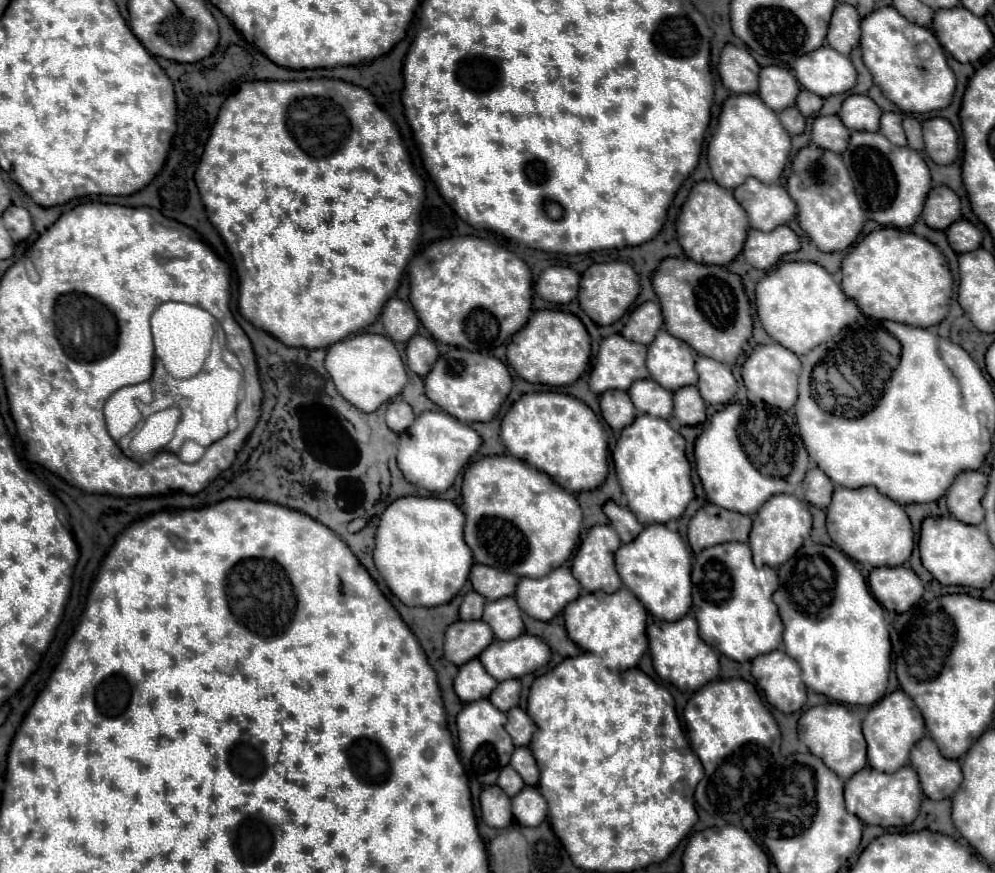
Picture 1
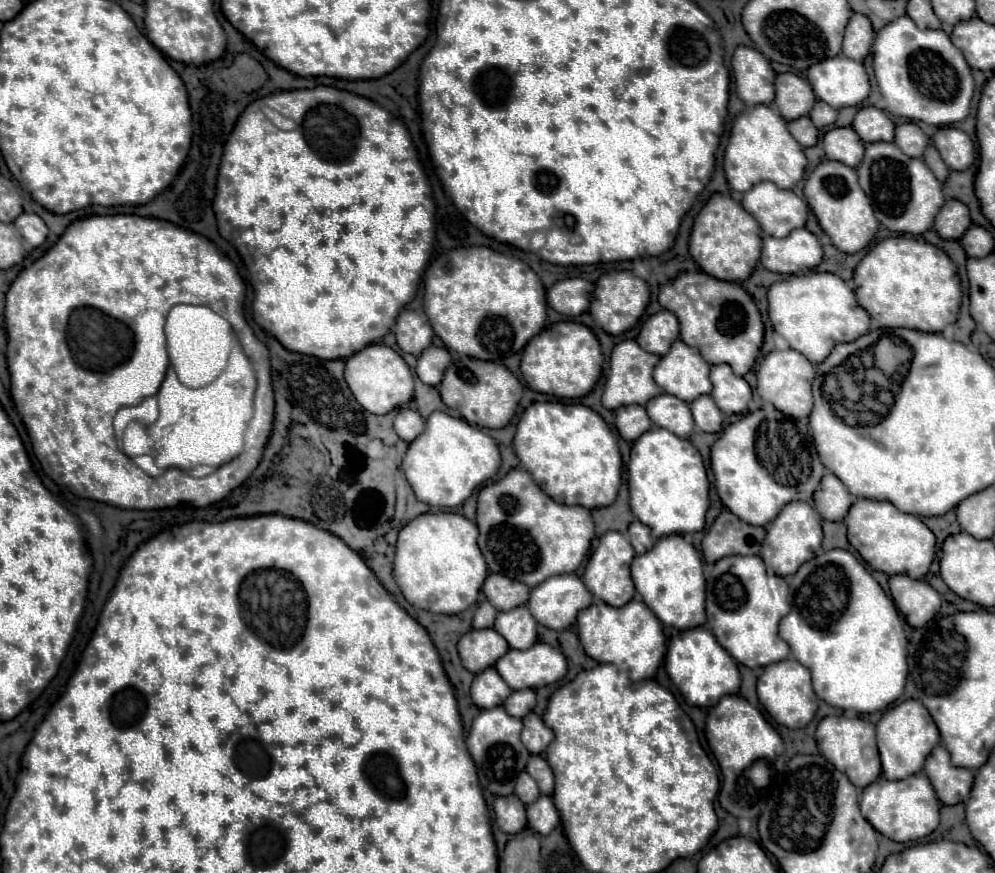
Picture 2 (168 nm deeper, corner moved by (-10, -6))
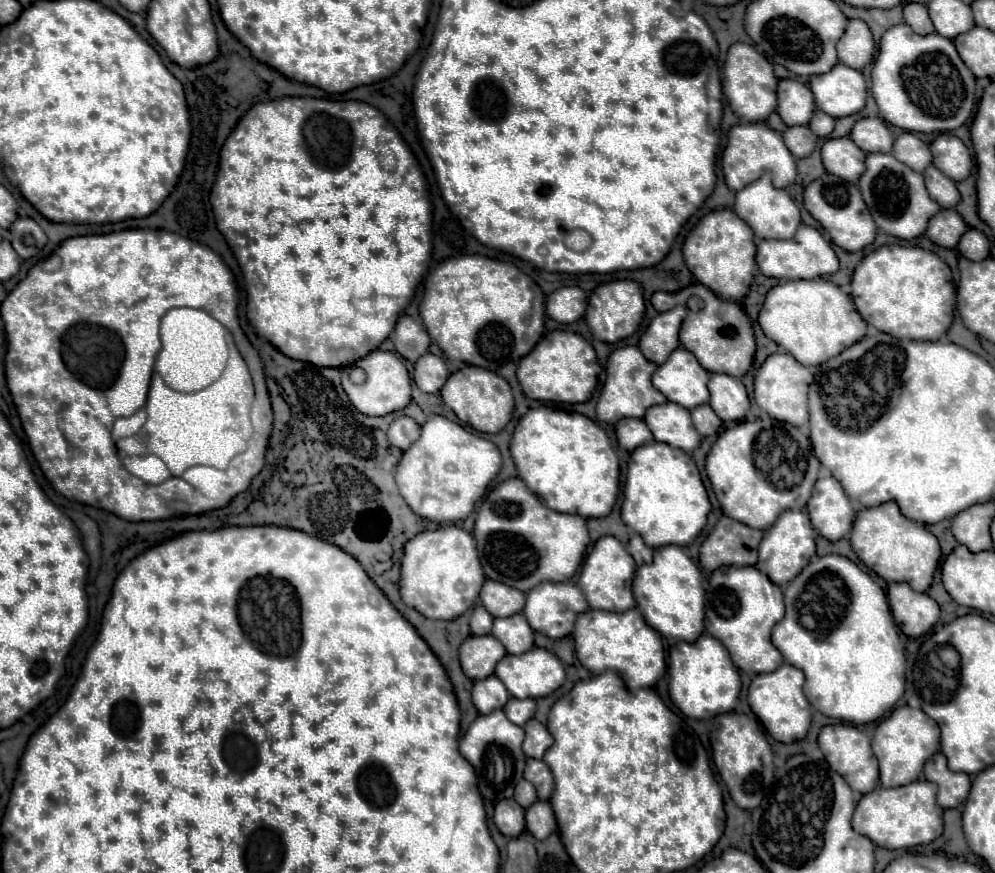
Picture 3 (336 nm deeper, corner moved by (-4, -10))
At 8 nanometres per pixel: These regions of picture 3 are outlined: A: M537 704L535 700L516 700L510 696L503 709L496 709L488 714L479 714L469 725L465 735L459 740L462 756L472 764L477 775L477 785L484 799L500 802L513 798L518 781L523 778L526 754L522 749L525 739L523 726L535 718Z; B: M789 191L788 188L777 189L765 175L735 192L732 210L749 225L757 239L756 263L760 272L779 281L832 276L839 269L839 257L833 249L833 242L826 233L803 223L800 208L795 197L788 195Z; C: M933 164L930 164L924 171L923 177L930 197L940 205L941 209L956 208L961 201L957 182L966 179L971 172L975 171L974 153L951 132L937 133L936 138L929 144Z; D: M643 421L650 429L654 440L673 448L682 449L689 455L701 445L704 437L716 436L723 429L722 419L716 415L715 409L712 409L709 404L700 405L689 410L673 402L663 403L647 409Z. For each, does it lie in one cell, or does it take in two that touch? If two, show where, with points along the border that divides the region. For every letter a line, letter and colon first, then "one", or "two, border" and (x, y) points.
A: two, border (503, 709), (503, 713), (513, 723), (522, 726)
B: two, border (802, 222), (791, 239), (757, 239)
C: two, border (932, 164), (944, 174), (956, 182)
D: two, border (691, 410), (691, 423), (702, 438)

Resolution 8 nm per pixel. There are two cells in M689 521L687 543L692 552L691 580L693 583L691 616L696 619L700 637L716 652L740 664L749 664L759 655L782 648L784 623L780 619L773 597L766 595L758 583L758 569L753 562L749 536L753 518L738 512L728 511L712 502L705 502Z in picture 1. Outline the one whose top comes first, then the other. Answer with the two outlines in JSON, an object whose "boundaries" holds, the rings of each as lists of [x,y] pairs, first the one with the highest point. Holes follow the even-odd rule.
{"boundaries":[[[[705,502],[689,521],[687,543],[692,555],[721,543],[748,543],[753,518]]],[[[721,543],[693,555],[691,562],[693,583],[691,616],[696,619],[700,637],[716,652],[740,664],[749,664],[759,655],[782,648],[784,623],[780,619],[773,597],[766,595],[758,583],[758,569],[748,543]]]]}

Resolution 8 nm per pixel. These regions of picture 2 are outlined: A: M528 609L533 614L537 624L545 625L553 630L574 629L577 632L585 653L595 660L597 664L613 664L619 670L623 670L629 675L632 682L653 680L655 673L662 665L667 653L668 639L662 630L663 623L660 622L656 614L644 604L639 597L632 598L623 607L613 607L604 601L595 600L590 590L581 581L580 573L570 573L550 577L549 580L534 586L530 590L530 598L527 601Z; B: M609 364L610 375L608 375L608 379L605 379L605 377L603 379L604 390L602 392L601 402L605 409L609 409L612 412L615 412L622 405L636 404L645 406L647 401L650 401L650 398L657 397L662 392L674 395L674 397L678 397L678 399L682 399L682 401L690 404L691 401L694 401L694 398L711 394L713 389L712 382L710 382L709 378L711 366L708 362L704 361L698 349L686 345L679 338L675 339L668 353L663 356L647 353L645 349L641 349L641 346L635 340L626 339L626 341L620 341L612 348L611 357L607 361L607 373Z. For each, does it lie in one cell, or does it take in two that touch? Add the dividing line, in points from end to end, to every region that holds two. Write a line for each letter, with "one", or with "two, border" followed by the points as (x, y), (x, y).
A: two, border (594, 599), (576, 615), (573, 627)
B: two, border (660, 356), (653, 366), (652, 375), (653, 380), (663, 391)

